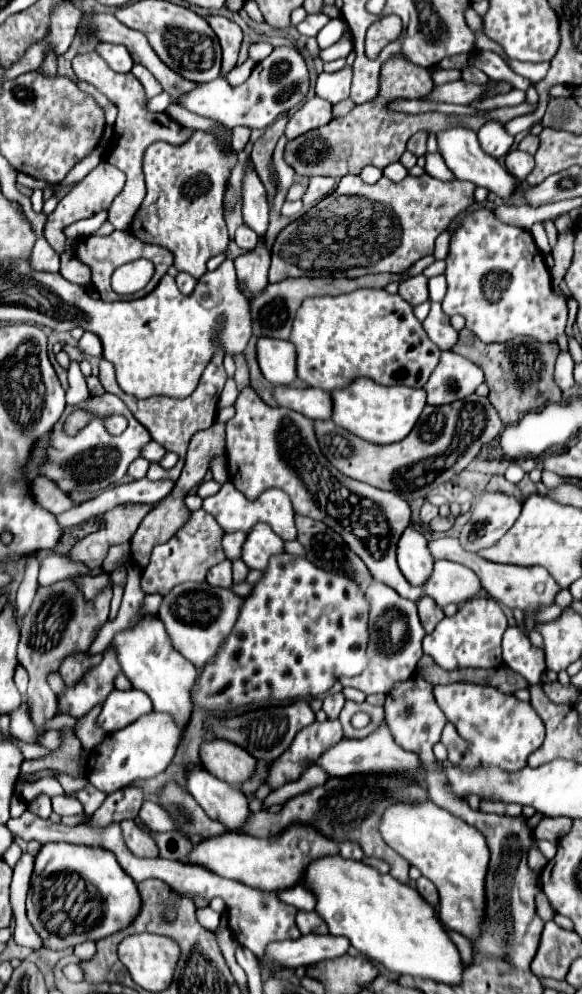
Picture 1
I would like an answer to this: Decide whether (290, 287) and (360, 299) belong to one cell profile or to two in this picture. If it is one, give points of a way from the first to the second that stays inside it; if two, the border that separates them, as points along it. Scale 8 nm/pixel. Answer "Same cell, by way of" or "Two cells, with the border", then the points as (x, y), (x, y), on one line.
Two cells, with the border (289, 339), (293, 331), (293, 322), (297, 312), (307, 298), (323, 297), (326, 295), (338, 296), (339, 294), (354, 292), (359, 288), (385, 289)

